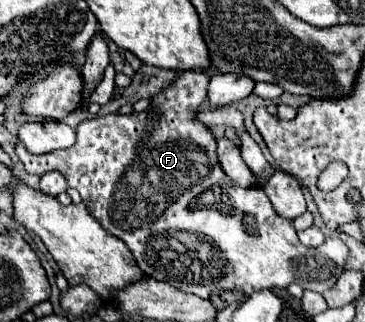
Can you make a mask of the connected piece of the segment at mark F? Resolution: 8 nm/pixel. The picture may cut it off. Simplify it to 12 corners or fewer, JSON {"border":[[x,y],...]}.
{"border":[[182,71],[34,155],[144,275],[210,299],[344,271],[236,187]]}

